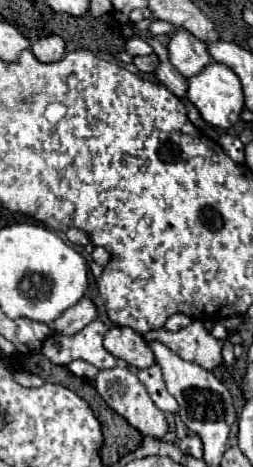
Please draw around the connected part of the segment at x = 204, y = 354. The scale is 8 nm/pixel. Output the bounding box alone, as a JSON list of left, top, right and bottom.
[143,321,223,371]

